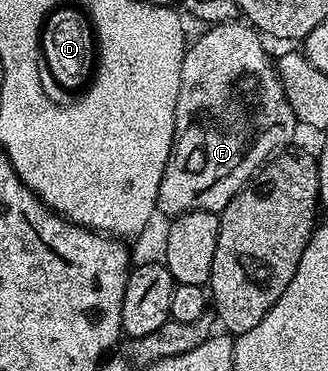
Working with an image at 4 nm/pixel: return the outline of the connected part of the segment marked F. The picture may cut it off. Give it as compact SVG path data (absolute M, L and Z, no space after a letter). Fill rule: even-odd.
M218 24L204 30L204 33L196 41L187 45L184 61L180 67L180 93L176 103L176 136L172 140L172 153L166 162L166 170L162 174L162 182L158 186L158 198L156 199L157 209L161 213L165 212L168 218L175 218L184 212L215 212L217 214L224 211L224 208L235 198L245 184L292 140L292 135L298 129L296 115L292 112L290 102L284 93L284 83L280 80L280 73L274 60L268 57L268 52L264 49L265 41L261 33L251 26L240 28L236 24Z

